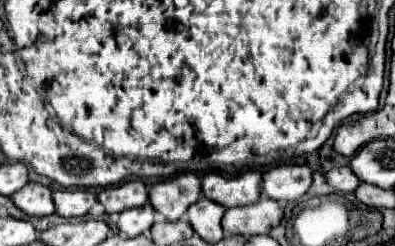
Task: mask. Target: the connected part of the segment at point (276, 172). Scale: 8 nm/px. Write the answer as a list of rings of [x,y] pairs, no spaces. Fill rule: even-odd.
[[[285,164],[263,174],[263,196],[277,202],[295,202],[311,186],[311,170],[307,166]]]

